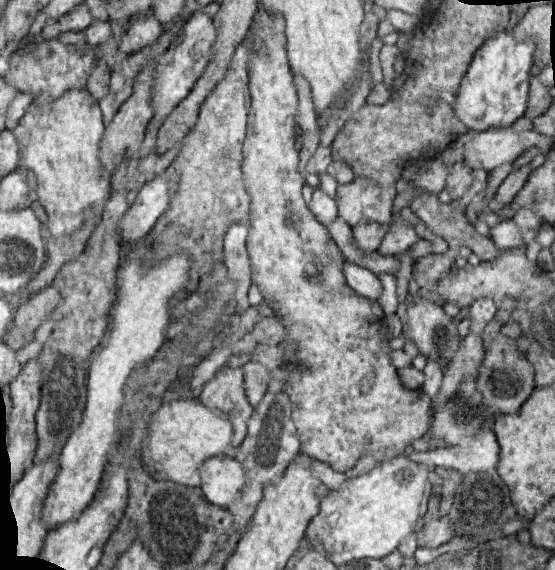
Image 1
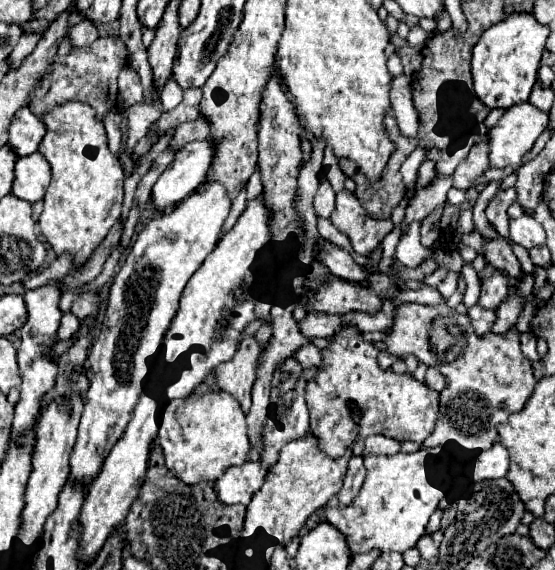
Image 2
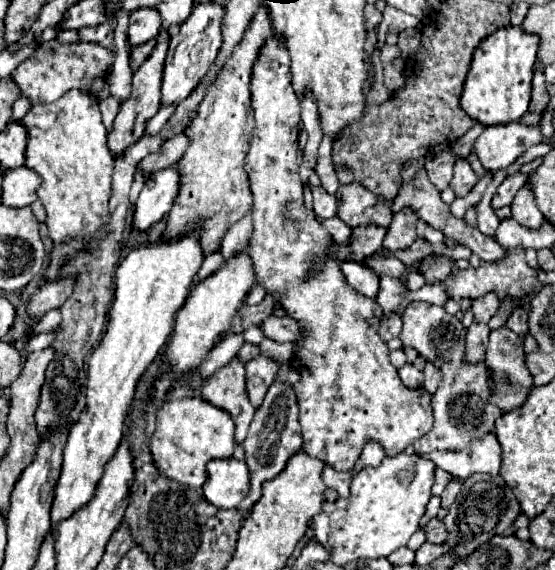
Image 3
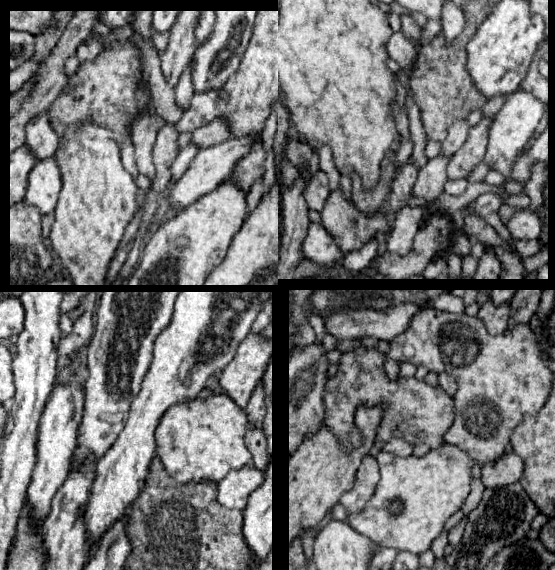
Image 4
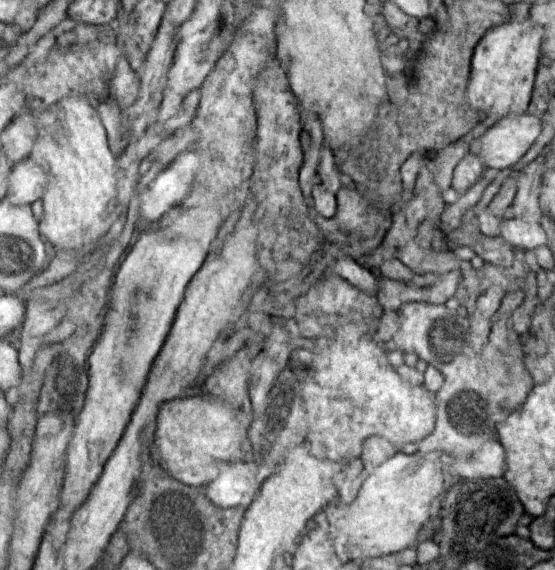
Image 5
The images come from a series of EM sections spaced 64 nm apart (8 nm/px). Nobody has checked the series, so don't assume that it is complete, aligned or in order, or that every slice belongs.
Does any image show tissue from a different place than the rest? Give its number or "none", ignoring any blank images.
none

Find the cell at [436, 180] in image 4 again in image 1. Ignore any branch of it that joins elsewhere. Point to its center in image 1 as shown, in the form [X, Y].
[399, 241]

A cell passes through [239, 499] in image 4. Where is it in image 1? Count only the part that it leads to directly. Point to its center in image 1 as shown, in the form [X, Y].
[222, 478]

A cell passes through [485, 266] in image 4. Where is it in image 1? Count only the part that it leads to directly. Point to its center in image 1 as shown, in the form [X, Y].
[482, 313]

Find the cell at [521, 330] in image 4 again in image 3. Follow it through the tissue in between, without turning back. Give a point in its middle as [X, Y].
[462, 412]

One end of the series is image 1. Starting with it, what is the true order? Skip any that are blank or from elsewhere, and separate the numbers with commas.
1, 3, 5, 2, 4

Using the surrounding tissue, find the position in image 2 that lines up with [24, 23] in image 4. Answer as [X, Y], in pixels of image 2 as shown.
[15, 12]

